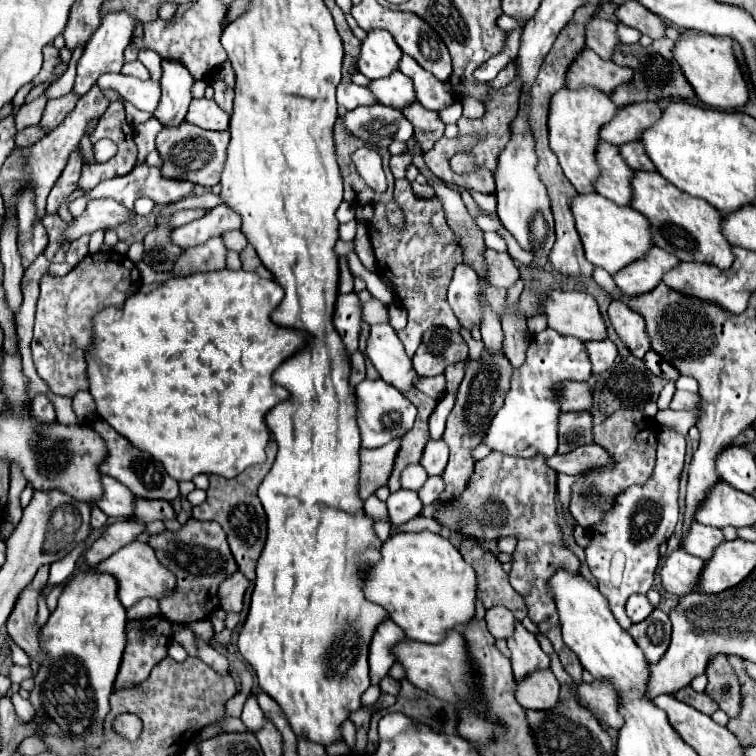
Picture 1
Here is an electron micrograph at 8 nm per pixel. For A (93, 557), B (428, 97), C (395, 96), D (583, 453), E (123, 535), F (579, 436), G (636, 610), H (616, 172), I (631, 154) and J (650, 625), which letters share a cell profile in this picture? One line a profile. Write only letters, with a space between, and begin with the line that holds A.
A E
B
C
D
F
G
H
I
J

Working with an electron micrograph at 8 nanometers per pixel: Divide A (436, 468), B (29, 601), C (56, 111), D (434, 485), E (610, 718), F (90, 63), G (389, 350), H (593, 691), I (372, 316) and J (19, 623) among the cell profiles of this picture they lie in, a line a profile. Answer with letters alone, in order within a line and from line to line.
A
B J
C
D
E H
F
G
I

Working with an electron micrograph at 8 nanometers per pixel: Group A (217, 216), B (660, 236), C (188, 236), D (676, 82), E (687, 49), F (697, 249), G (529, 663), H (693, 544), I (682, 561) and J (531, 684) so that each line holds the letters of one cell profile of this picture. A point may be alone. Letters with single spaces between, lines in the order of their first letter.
A C
B F
D
E
G
H
I
J

